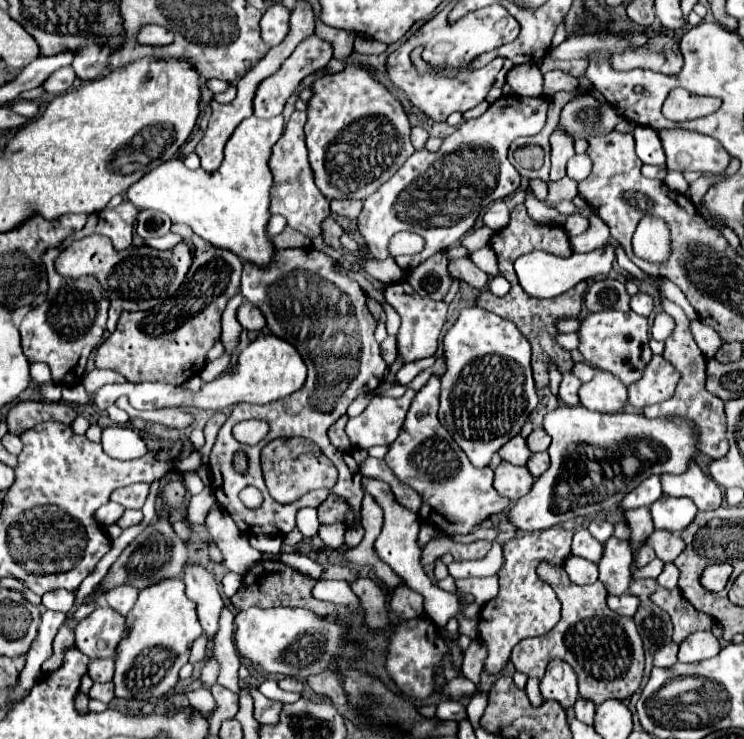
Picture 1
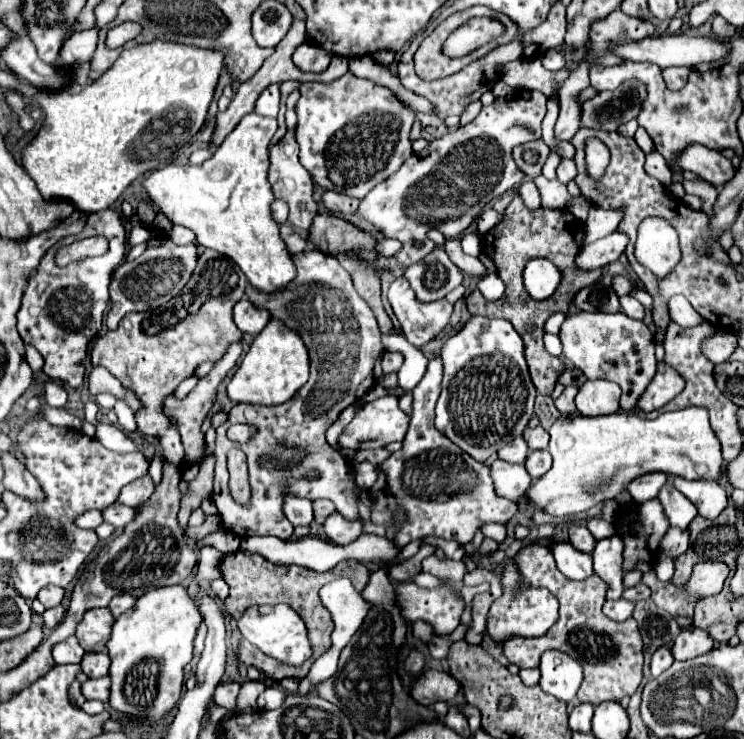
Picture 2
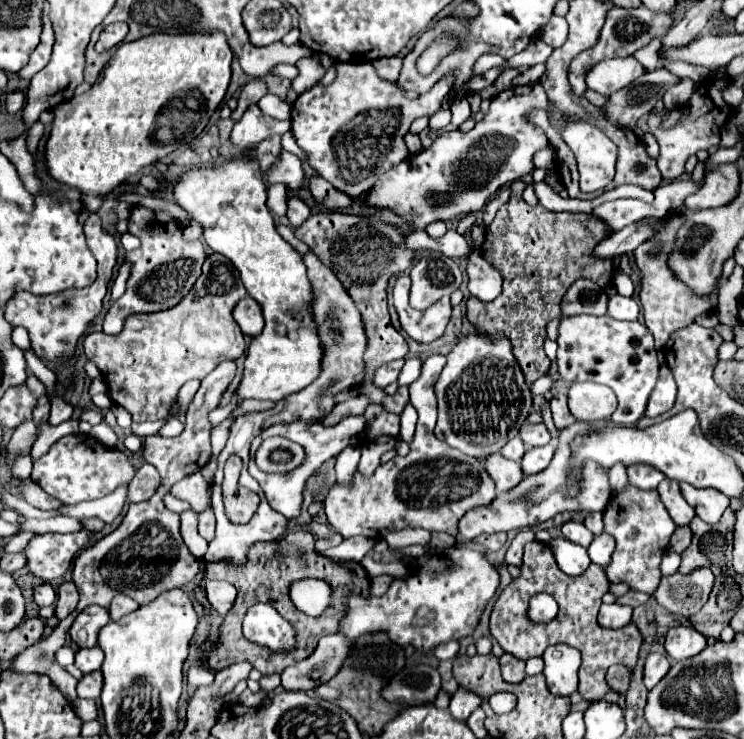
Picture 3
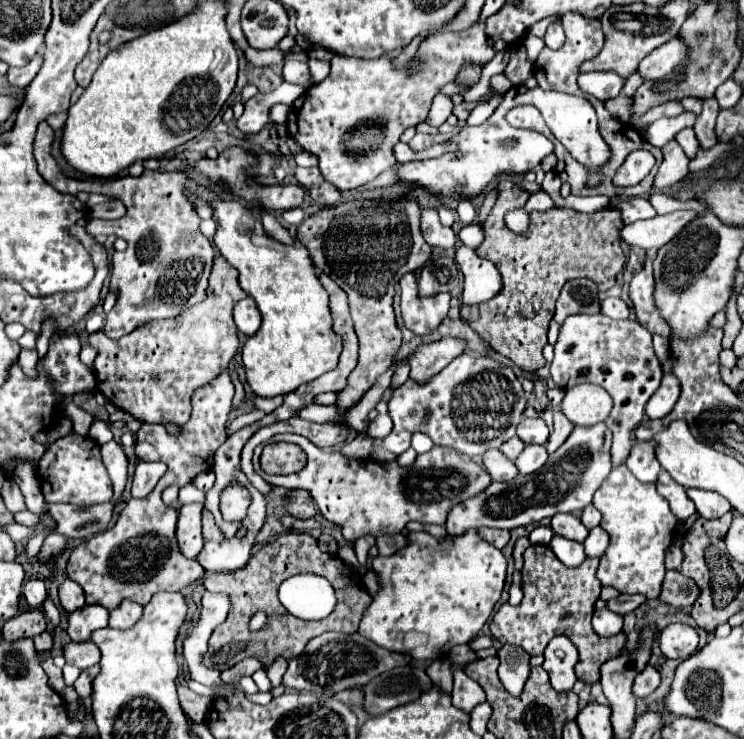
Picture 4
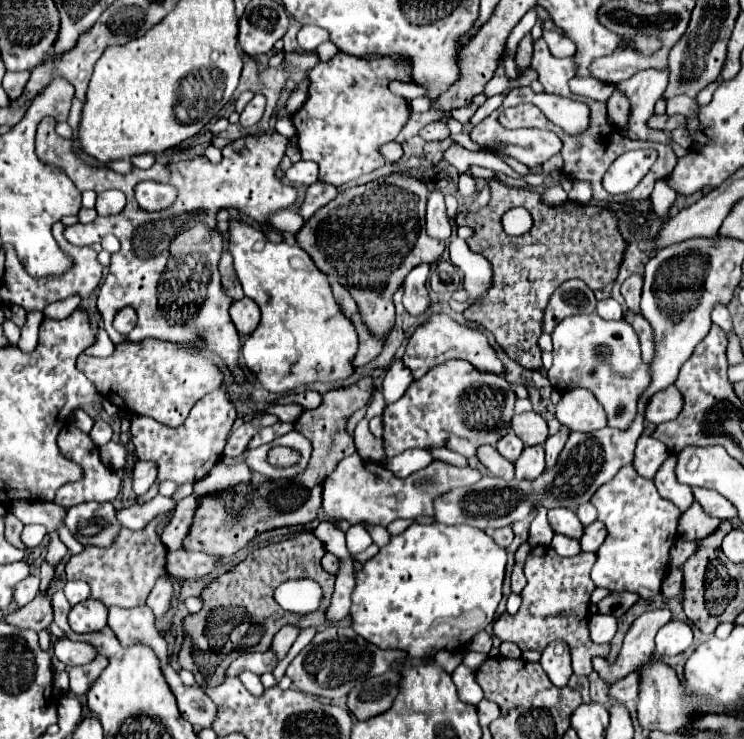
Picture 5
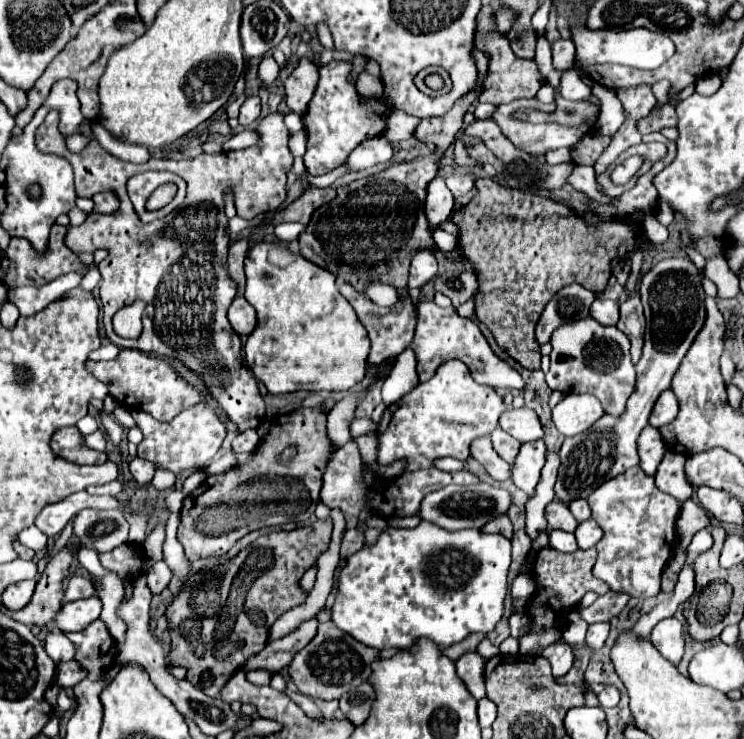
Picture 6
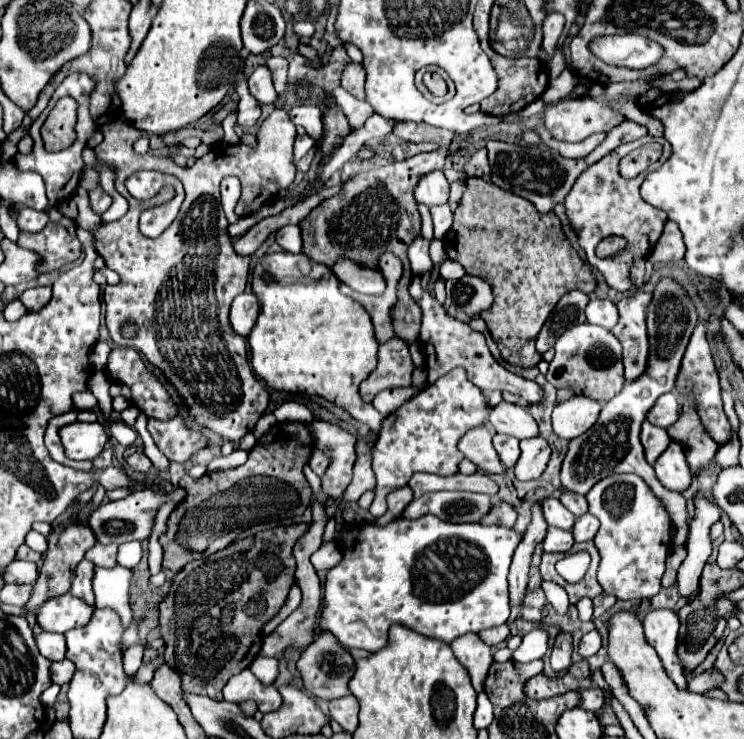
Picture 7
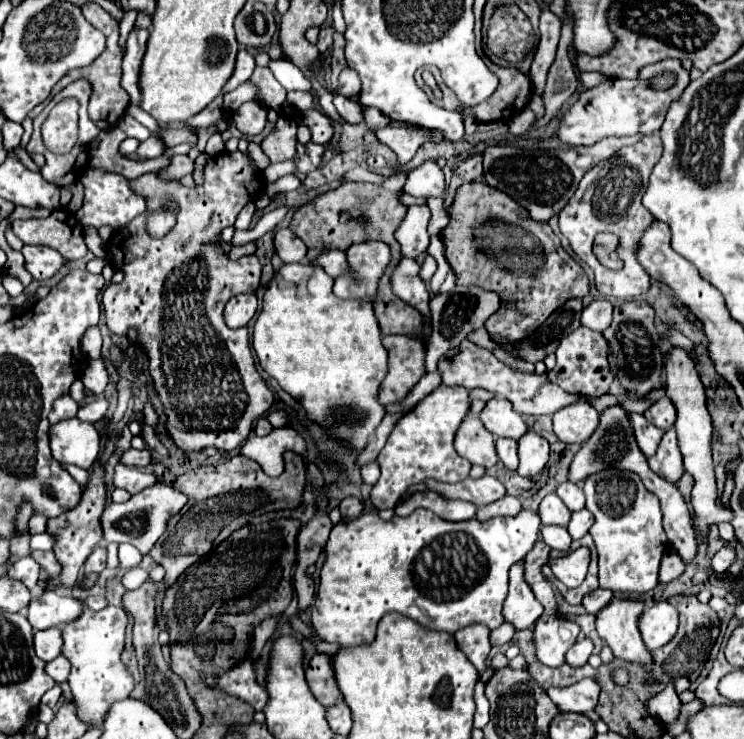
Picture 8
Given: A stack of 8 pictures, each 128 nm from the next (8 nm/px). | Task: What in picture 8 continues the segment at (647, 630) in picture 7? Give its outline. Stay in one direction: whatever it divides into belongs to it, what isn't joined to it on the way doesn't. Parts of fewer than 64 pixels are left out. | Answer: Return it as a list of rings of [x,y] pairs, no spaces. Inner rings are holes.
[[[658,602],[642,612],[638,628],[644,644],[650,644],[650,648],[660,648],[674,638],[678,628],[678,612],[668,602]],[[673,684],[657,695],[657,699],[651,699],[651,706],[646,706],[652,716],[660,718],[665,723],[672,723],[680,714],[681,702]]]

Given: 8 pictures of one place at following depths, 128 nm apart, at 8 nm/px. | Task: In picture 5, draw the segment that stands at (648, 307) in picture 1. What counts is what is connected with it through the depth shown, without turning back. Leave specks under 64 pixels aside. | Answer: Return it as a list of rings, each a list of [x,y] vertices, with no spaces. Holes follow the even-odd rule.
[[[608,298],[608,300],[600,300],[596,304],[596,314],[602,316],[604,320],[620,320],[622,318],[622,308],[614,298]]]

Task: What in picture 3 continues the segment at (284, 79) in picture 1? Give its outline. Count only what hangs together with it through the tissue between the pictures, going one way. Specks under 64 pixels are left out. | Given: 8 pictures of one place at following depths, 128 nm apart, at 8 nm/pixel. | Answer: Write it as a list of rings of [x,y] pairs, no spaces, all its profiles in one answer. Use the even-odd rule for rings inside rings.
[[[302,58],[296,64],[299,70],[298,76],[292,81],[292,88],[301,94],[305,90],[310,89],[315,84],[322,80],[322,76],[326,74],[324,68],[318,64],[318,60],[310,58]],[[266,94],[266,96],[258,102],[258,106],[262,108],[264,114],[268,114],[268,116],[272,116],[272,118],[276,118],[276,120],[290,120],[290,106],[284,104],[284,100],[280,100],[280,98],[274,96],[274,94]]]

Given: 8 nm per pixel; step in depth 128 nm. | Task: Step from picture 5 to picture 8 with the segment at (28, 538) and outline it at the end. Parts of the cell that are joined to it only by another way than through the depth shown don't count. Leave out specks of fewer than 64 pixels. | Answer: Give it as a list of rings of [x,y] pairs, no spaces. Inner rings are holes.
[[[42,532],[42,534],[34,534],[32,540],[30,540],[30,546],[32,550],[54,550],[54,536],[48,534],[48,532]]]

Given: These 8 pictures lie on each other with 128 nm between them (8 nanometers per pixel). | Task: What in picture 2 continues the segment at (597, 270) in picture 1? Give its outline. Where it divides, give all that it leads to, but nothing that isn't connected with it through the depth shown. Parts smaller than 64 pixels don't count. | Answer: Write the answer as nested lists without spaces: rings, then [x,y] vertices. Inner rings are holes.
[[[614,232],[606,238],[586,244],[578,254],[578,266],[582,266],[584,270],[608,266],[610,262],[618,260],[624,254],[626,246],[628,246],[628,236],[622,232]],[[530,260],[524,268],[523,278],[530,296],[544,300],[556,290],[560,282],[560,270],[548,260]]]

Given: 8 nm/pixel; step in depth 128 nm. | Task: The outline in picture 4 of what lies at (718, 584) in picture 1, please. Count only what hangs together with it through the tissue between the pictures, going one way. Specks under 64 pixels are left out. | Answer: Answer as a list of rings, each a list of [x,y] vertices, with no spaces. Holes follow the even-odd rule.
[[[676,570],[666,572],[662,594],[660,594],[662,602],[690,612],[690,606],[694,604],[696,598],[698,598],[698,586],[694,586],[694,582],[690,578],[682,576]]]

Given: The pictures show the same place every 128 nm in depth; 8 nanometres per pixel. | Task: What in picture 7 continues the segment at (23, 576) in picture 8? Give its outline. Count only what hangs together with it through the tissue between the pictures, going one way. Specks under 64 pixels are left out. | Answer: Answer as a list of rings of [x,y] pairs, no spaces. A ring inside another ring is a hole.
[[[14,560],[6,566],[4,570],[4,582],[16,582],[16,584],[34,584],[38,578],[38,566],[36,562],[24,562],[24,560]]]

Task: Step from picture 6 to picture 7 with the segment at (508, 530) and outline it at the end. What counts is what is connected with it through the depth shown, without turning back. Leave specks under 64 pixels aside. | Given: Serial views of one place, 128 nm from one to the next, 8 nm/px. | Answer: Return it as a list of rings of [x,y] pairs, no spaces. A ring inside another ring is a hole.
[[[496,500],[490,508],[490,512],[482,518],[482,524],[500,524],[500,526],[514,526],[516,522],[516,510],[508,502]]]

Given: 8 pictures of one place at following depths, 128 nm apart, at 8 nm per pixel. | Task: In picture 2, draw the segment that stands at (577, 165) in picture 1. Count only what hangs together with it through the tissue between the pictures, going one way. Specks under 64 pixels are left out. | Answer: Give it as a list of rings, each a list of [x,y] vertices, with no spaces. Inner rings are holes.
[[[562,160],[560,166],[558,166],[558,170],[556,170],[556,174],[558,174],[560,182],[568,184],[576,176],[576,164],[572,160]]]

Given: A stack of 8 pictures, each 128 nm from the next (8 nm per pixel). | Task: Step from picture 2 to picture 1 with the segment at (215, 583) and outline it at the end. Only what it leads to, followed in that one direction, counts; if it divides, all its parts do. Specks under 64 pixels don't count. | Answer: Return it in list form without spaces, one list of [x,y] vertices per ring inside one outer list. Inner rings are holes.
[[[228,572],[228,574],[222,578],[222,590],[224,590],[224,594],[226,594],[228,598],[230,598],[240,586],[242,586],[242,576],[240,576],[240,574]]]

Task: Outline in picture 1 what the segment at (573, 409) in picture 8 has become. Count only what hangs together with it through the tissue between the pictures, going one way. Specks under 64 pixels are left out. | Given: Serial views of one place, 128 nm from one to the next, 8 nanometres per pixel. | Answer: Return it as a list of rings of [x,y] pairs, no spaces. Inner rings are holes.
[[[596,372],[596,376],[580,388],[580,404],[588,410],[620,412],[626,400],[626,386],[622,386],[622,382],[618,382],[612,374]]]

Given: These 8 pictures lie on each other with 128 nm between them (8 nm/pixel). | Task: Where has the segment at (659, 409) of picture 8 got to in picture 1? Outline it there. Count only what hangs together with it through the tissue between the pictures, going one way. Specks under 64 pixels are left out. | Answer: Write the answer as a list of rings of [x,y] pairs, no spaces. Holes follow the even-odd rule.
[[[652,356],[650,366],[646,366],[640,382],[628,388],[628,402],[634,408],[646,408],[664,402],[674,396],[680,372],[664,360],[664,356]]]

